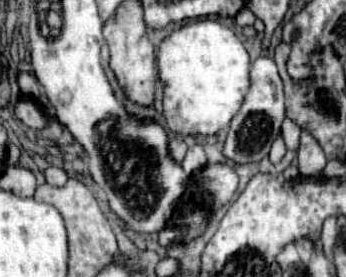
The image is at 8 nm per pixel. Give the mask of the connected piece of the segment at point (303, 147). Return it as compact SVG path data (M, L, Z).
M305 130L301 132L297 160L299 160L301 178L317 178L317 180L323 180L323 182L327 180L321 174L321 148L315 142L315 138L311 138L311 134L307 134Z

